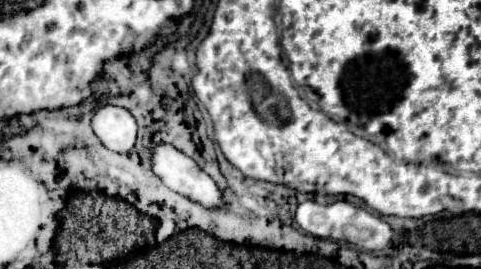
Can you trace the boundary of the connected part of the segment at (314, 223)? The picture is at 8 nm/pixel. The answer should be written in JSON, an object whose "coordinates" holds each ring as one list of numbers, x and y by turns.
{"coordinates":[[307,199,297,207,295,221,299,223,299,227,303,231,311,233,313,237,319,237,319,239,329,237,333,241,347,239,361,251,381,251,393,239,393,229,389,227,389,223,385,223,381,217,369,213,367,209,355,207,353,203,347,203,347,201,335,201,331,205,321,205,315,199]]}

